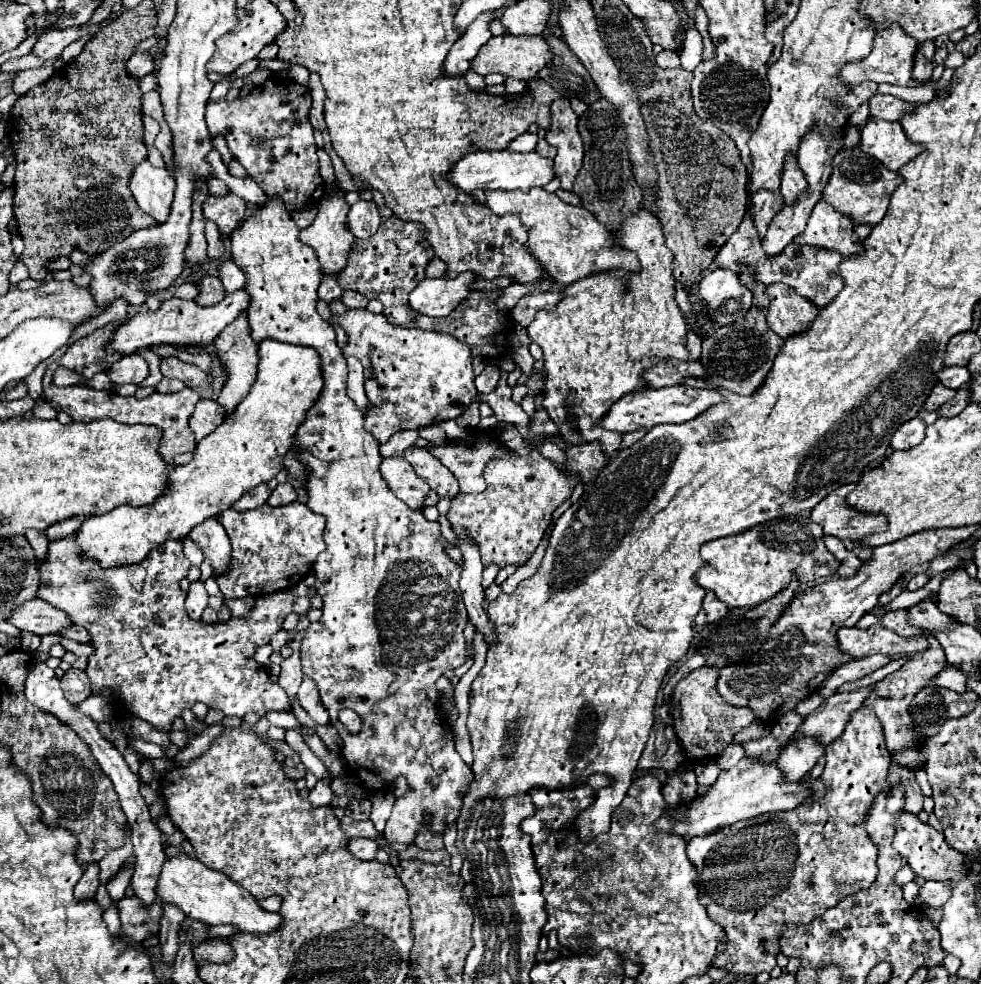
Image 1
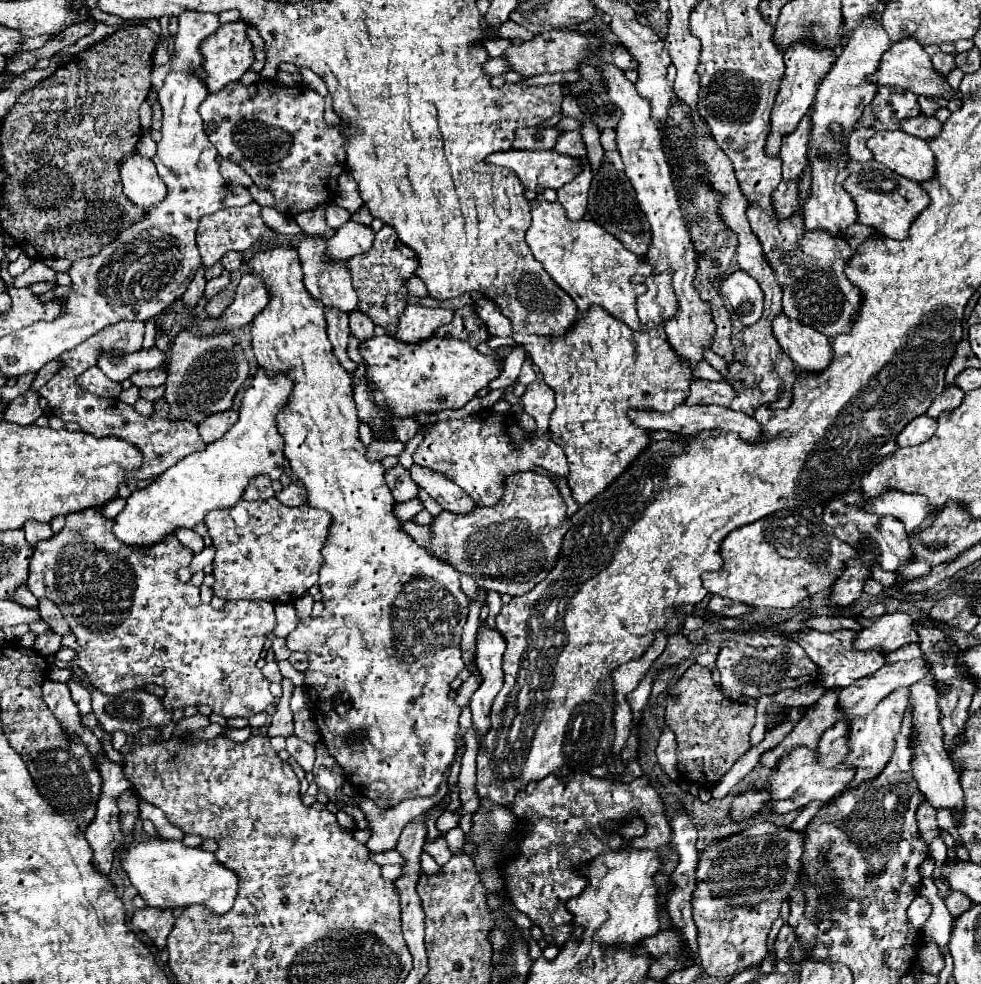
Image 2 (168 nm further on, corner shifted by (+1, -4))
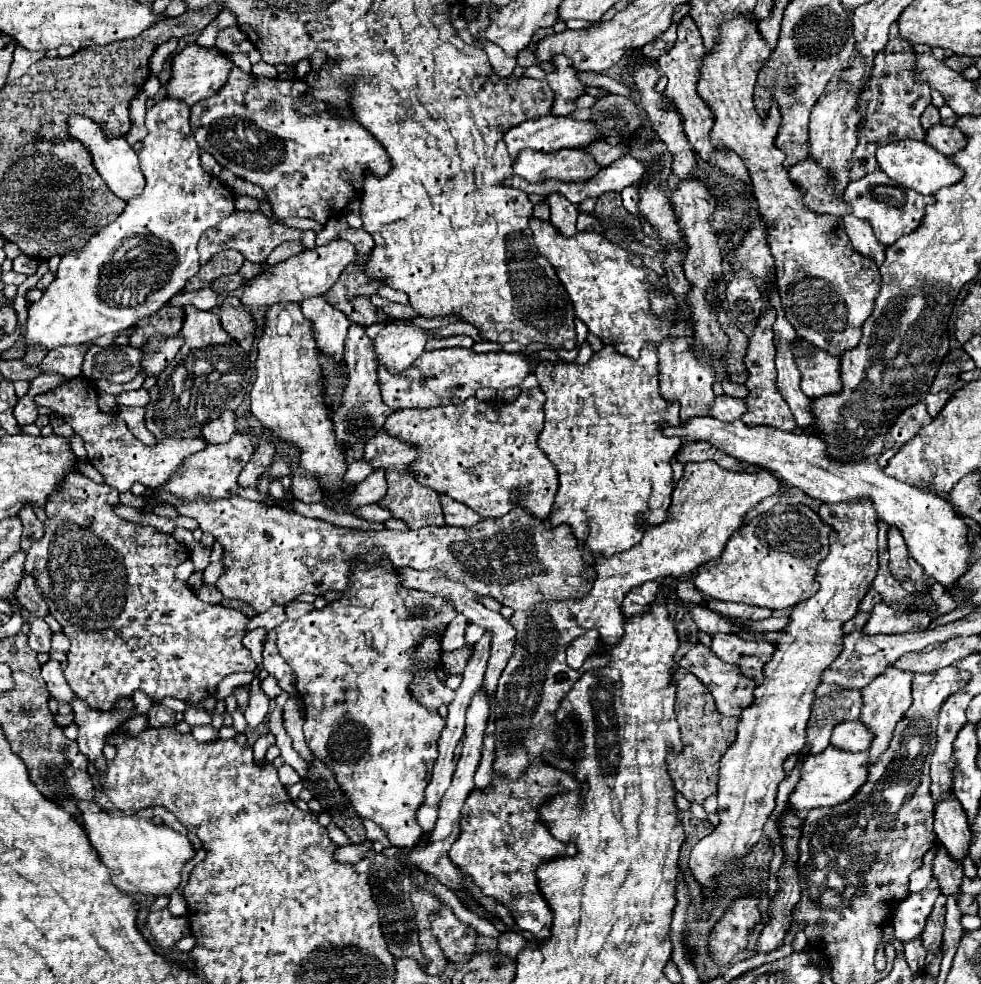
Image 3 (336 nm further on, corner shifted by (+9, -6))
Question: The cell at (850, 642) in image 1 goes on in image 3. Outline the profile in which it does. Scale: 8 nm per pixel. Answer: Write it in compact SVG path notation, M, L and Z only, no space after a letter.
M879 602L863 628L865 634L907 634L907 632L919 632L929 626L931 618L923 610L907 608L907 610L895 610L885 602Z

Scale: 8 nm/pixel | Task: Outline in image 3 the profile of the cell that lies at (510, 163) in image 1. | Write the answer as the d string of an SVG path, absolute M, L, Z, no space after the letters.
M565 148L565 150L557 150L557 152L537 152L537 150L525 150L521 152L521 156L515 160L513 164L513 172L525 180L547 180L547 178L557 178L557 180L589 180L593 176L597 176L597 172L601 170L601 166L595 162L595 158L581 150L581 148Z

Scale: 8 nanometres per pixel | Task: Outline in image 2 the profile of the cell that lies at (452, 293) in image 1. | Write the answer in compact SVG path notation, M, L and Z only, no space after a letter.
M407 304L405 312L399 318L399 330L395 338L403 342L421 342L421 338L433 336L433 332L449 324L453 318L453 310L449 308L425 308L417 304Z

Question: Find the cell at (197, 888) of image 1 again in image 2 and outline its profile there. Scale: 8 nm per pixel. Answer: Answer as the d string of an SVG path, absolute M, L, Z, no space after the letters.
M133 840L121 860L131 884L147 906L161 910L181 910L189 906L203 906L213 914L227 914L237 898L237 874L221 866L213 852L183 846L173 840Z

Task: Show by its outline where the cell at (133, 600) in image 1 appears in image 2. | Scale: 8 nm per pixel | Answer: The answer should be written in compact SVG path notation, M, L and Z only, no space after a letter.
M81 510L77 514L67 516L67 524L61 532L53 534L49 540L43 540L35 546L35 552L33 552L33 558L31 558L31 564L29 564L27 586L29 586L29 590L35 598L39 598L39 600L49 598L59 606L59 610L63 612L65 620L71 626L71 632L77 636L77 642L81 646L79 666L89 674L91 684L95 688L99 688L101 692L123 692L125 688L129 688L129 682L131 682L131 688L155 682L155 684L165 688L165 696L161 698L165 710L173 712L173 710L179 710L179 708L185 708L185 706L209 704L215 714L221 714L225 718L249 718L257 712L267 710L273 704L273 694L269 692L269 680L261 674L261 670L255 664L261 658L261 650L263 650L263 644L265 644L269 632L275 630L275 606L271 602L265 602L265 600L257 600L257 602L245 600L245 602L229 602L229 604L223 606L223 610L215 610L211 604L205 604L199 598L199 588L197 586L183 584L177 578L177 570L183 568L183 566L189 566L191 558L193 558L193 552L189 548L185 548L175 536L165 538L165 542L159 542L157 546L149 546L149 550L129 550L129 546L121 546L121 542L117 542L117 538L113 538L113 534L109 534L109 520L105 520L99 514L99 510Z

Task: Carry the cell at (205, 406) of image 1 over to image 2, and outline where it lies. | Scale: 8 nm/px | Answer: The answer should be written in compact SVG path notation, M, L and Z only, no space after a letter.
M225 410L225 412L211 414L199 424L199 434L201 434L205 444L215 442L221 434L225 434L225 430L229 426L233 426L233 422L237 422L237 412L235 410Z

